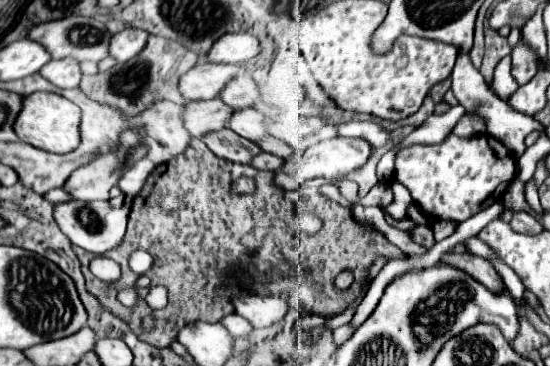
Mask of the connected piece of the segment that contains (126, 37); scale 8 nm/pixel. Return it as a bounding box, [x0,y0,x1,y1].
[110,27,148,61]

